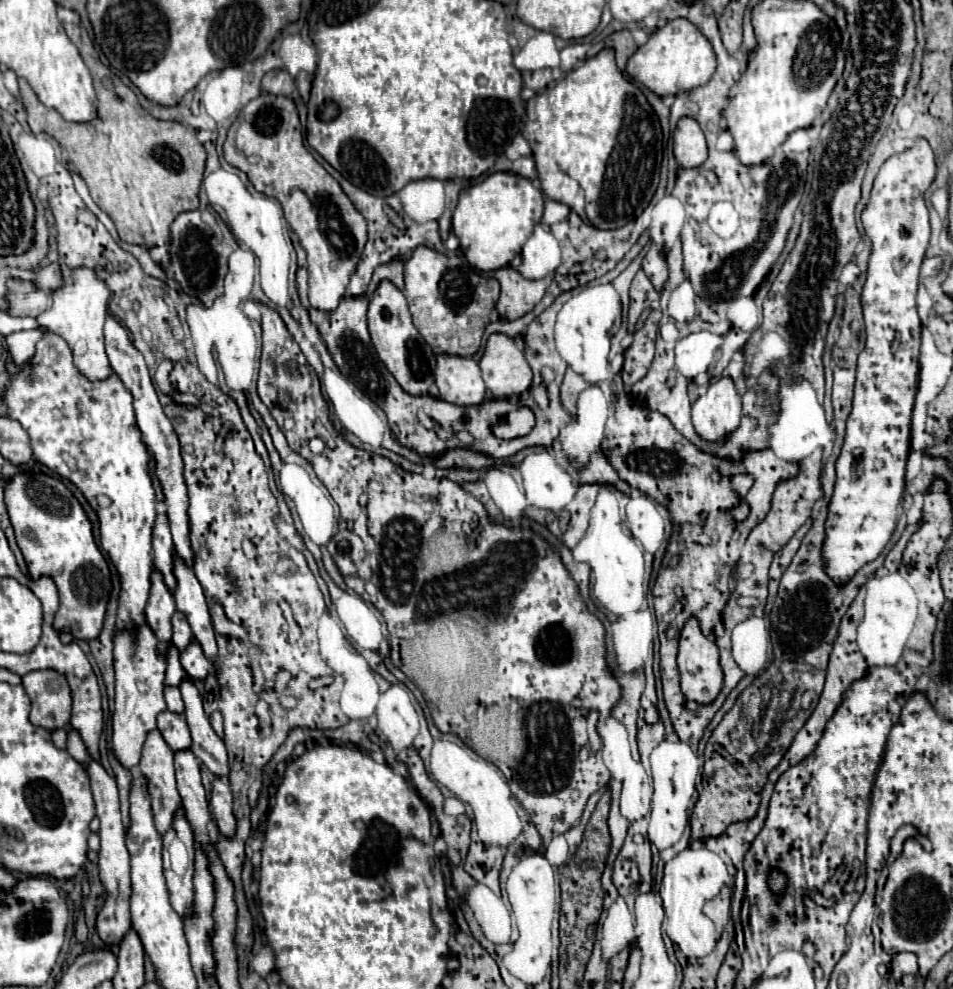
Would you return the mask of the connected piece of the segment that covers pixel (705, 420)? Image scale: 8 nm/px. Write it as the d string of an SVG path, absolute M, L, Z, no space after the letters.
M729 377L719 379L693 403L691 421L703 441L721 441L737 431L741 421L741 395Z

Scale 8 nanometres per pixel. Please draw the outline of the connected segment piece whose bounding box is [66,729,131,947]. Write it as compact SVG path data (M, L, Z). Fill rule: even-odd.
M69 729L67 737L67 752L79 763L87 767L90 778L90 787L93 795L99 803L95 803L97 817L101 819L101 849L99 849L99 871L101 871L101 881L107 891L107 899L103 909L97 915L97 929L101 935L101 941L107 947L113 947L115 943L121 943L127 929L131 927L131 917L129 917L129 897L131 897L131 879L129 879L129 851L125 847L125 829L121 825L121 811L119 791L114 777L110 776L100 762L92 759L83 743L79 731Z

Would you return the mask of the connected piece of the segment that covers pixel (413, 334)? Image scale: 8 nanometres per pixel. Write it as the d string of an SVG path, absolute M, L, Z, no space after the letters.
M381 281L379 289L373 293L367 319L369 319L369 333L371 333L373 347L379 359L385 363L387 371L397 379L397 383L409 395L427 395L429 387L433 385L435 355L431 365L431 347L423 341L423 337L419 337L419 331L411 321L405 295L391 281Z

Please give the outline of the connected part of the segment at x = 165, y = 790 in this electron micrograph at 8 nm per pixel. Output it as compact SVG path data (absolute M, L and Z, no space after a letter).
M159 729L147 733L139 771L147 779L147 795L151 799L155 827L159 833L165 833L171 827L175 805L181 805L181 797L175 787L173 749L165 743Z

